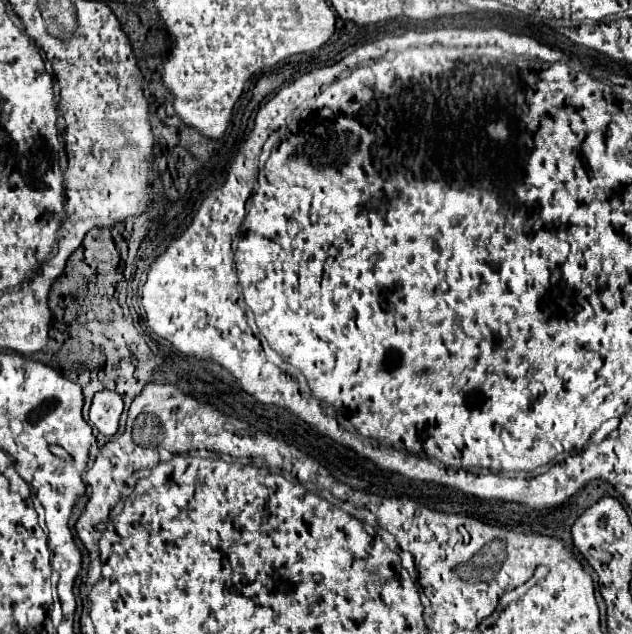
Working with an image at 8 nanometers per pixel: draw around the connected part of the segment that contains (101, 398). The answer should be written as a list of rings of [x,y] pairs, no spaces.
[[[98,391],[90,405],[90,423],[106,437],[118,431],[118,421],[122,415],[122,397],[116,391]]]

